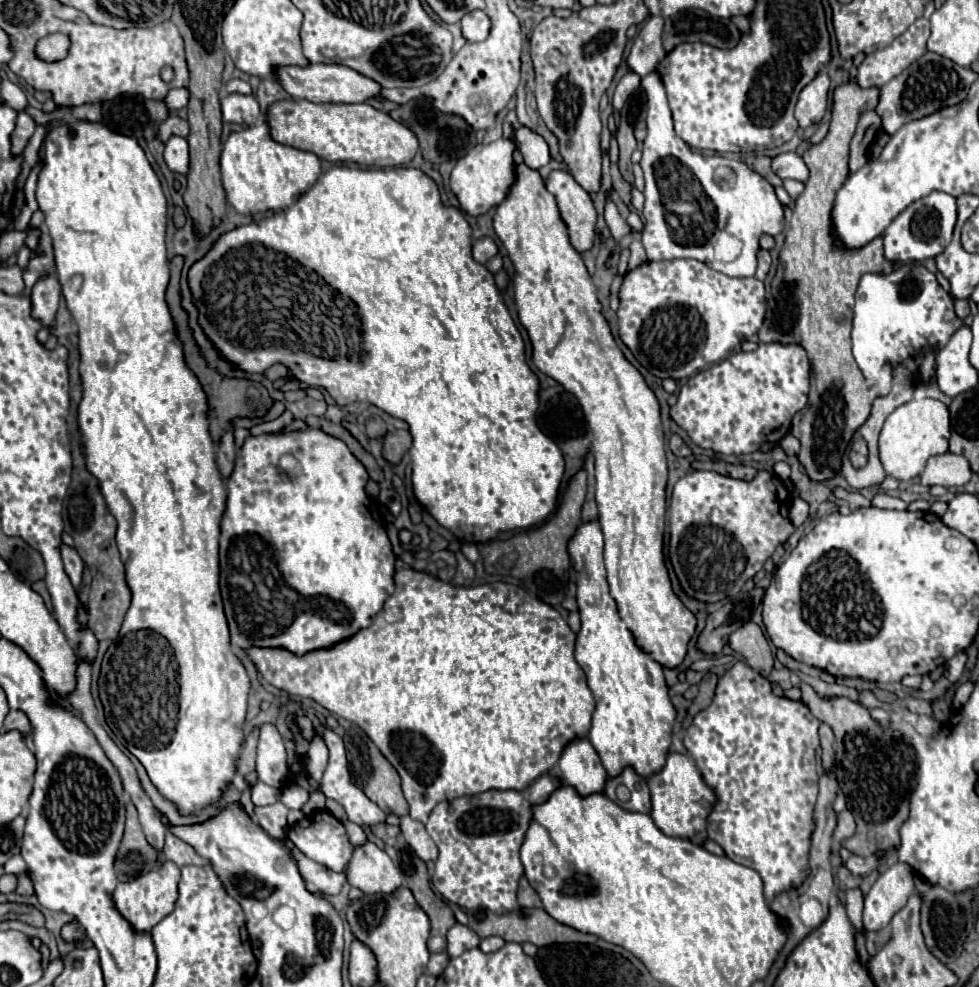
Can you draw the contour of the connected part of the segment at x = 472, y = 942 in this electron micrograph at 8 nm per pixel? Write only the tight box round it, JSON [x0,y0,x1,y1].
[446,924,480,958]

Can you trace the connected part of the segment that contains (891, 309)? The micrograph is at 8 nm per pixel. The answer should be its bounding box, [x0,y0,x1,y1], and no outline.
[852,264,962,400]

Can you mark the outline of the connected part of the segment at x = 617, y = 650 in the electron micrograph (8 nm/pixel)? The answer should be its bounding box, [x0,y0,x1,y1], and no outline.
[568,520,676,778]

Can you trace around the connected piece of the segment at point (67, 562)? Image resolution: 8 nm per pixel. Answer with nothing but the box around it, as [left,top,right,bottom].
[62,546,84,590]

